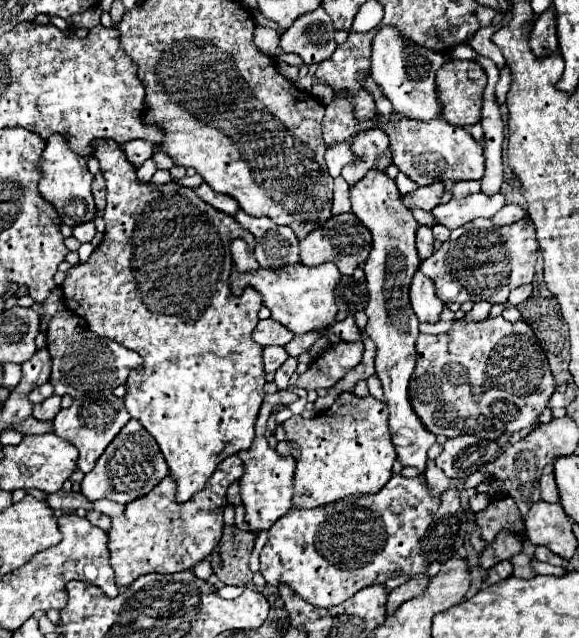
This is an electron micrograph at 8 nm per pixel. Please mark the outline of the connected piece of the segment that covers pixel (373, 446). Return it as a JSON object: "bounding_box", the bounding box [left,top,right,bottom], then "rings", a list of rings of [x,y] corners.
{"bounding_box":[283,392,397,508],"rings":[[[343,392],[323,414],[311,420],[293,416],[285,420],[283,426],[287,432],[287,440],[301,446],[301,456],[297,458],[293,474],[293,508],[317,508],[341,500],[345,496],[375,494],[391,478],[391,468],[397,460],[397,454],[387,428],[387,406],[371,394],[355,396],[353,392]]]}

